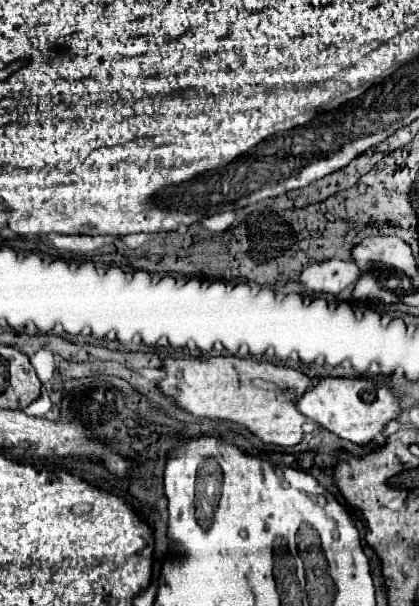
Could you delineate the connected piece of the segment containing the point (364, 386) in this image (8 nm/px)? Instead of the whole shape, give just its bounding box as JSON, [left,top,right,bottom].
[295,376,401,444]

